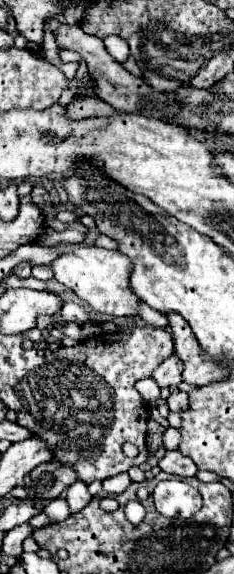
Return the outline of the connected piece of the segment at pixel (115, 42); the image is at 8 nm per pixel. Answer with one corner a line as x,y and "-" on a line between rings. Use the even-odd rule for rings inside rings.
106,36
103,41
110,56
114,56
114,60
124,62
124,58
128,58
128,44
126,44
126,40
122,40
120,36

